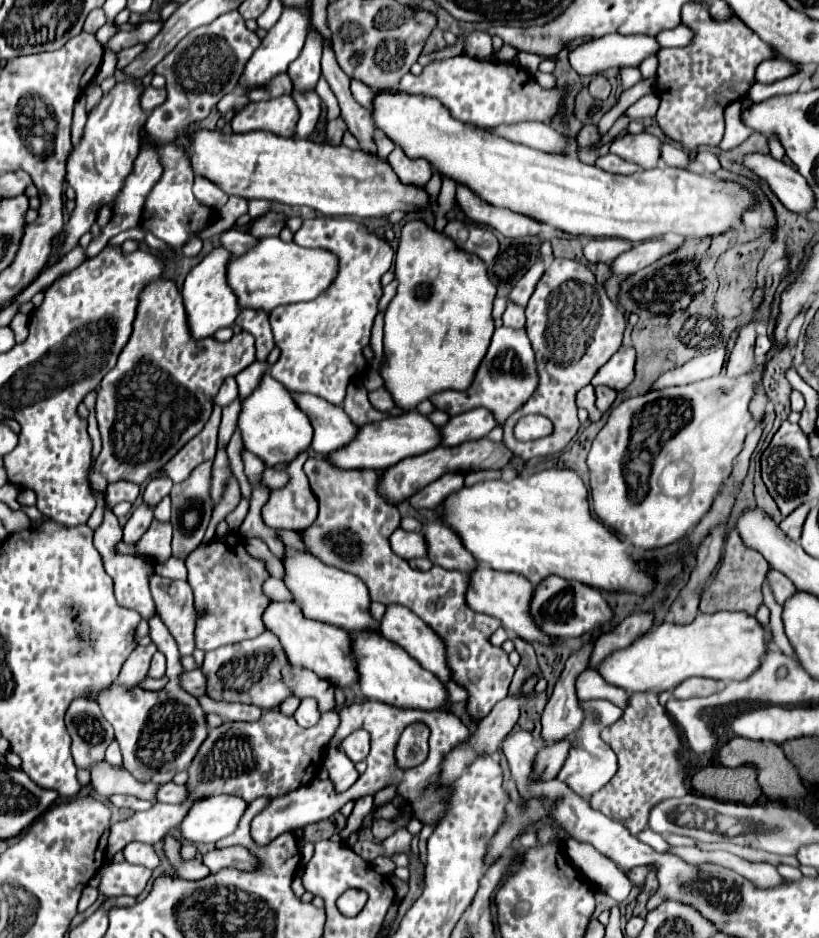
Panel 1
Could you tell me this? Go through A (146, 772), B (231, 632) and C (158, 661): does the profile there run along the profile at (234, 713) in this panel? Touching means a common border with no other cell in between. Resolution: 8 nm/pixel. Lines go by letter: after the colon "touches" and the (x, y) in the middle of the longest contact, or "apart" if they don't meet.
A: touches (200, 705)
B: apart
C: apart

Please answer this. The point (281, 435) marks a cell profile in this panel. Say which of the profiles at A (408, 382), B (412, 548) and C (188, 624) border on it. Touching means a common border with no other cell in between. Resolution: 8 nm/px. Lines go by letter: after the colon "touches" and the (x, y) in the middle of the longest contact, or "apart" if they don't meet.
A: apart
B: apart
C: apart

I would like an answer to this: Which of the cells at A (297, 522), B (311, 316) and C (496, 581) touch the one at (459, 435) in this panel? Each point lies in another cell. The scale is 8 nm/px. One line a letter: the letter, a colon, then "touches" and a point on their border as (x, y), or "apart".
A: apart
B: apart
C: apart

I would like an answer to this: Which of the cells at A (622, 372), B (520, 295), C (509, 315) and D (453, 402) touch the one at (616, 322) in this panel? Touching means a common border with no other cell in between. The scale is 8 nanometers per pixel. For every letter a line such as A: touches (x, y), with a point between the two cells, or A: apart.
A: touches (606, 362)
B: touches (535, 285)
C: touches (524, 317)
D: touches (538, 376)

